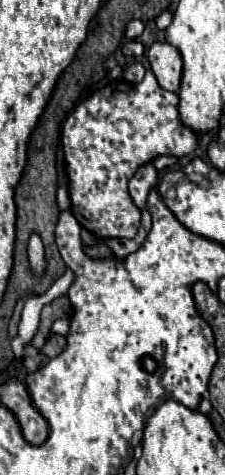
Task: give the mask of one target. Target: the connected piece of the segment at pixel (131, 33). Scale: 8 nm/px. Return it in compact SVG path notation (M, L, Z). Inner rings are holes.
M132 20L125 30L125 37L129 40L138 38L144 31L145 25L141 20Z

